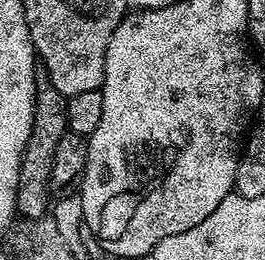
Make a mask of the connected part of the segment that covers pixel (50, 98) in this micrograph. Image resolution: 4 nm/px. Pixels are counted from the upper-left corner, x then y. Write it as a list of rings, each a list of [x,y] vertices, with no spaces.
[[[39,67],[36,71],[36,113],[33,116],[31,138],[25,148],[29,155],[24,155],[27,163],[21,163],[25,168],[25,171],[20,171],[20,183],[23,187],[16,189],[16,214],[24,220],[37,220],[48,214],[51,205],[49,185],[52,160],[55,157],[56,144],[65,132],[68,132],[66,103],[65,96],[56,91],[54,84],[51,83],[50,73],[44,67]]]

